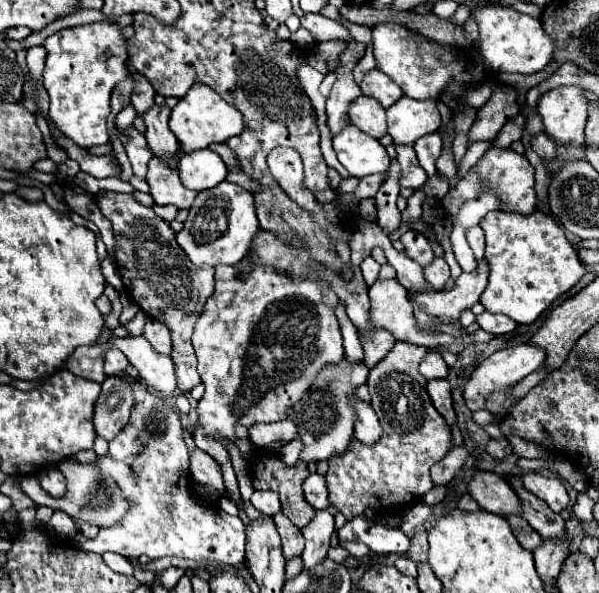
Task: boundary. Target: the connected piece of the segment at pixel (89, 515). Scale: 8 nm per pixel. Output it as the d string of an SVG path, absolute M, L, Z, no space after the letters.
M64 459L60 463L60 471L64 473L64 477L68 479L68 491L64 497L50 497L40 485L36 479L30 479L30 477L24 477L20 481L20 487L22 491L36 503L36 505L48 505L52 509L62 509L66 511L70 517L74 517L76 521L86 521L86 523L92 523L96 527L104 527L104 525L114 525L116 521L122 519L122 515L126 513L128 509L128 503L124 501L122 497L122 491L118 489L118 485L114 485L112 479L104 479L94 467L90 465L82 465L82 463L76 463L76 461L70 461L70 459Z

